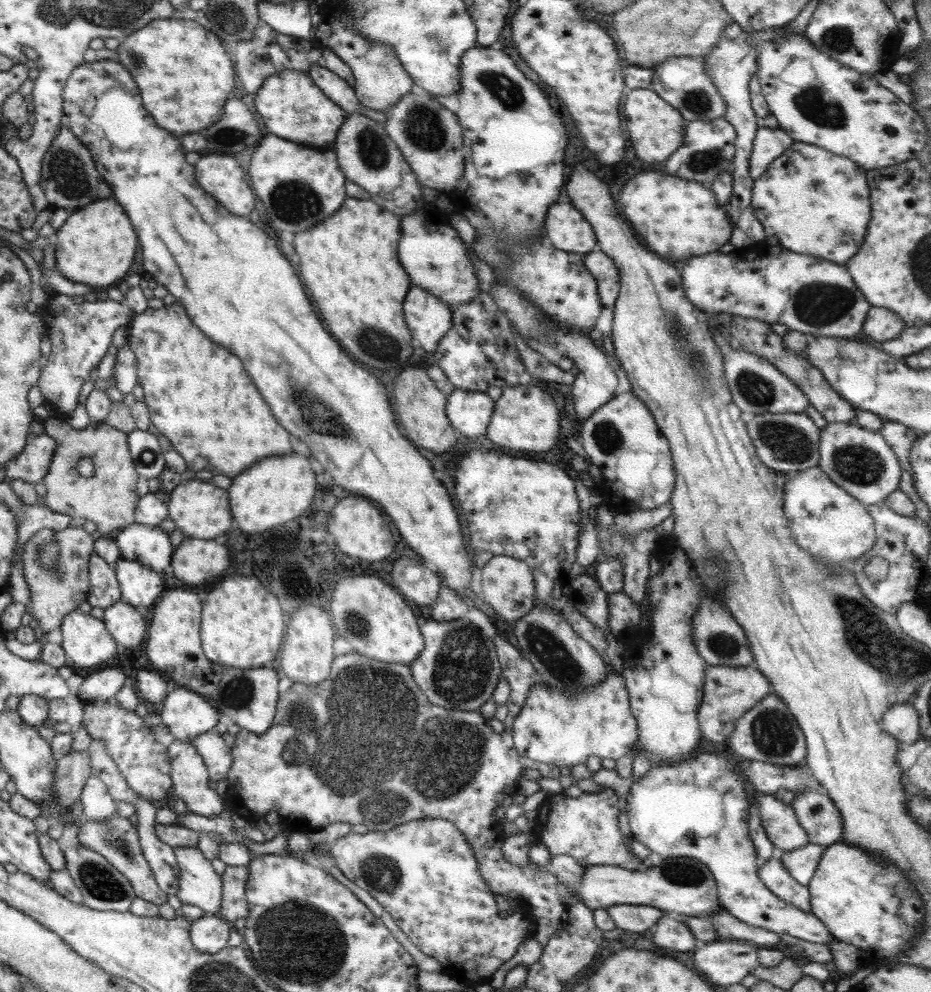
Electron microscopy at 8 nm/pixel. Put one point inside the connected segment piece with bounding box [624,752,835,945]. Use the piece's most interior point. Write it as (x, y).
(697, 808)

